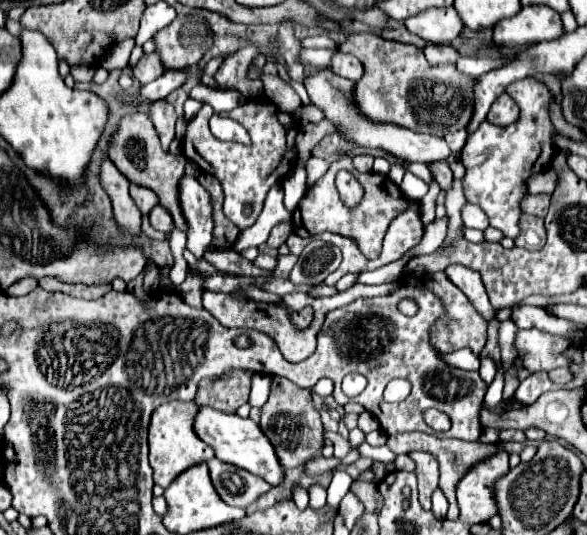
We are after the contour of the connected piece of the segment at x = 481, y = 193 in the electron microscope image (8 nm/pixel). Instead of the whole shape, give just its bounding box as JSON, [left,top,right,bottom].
[461,78,555,239]

